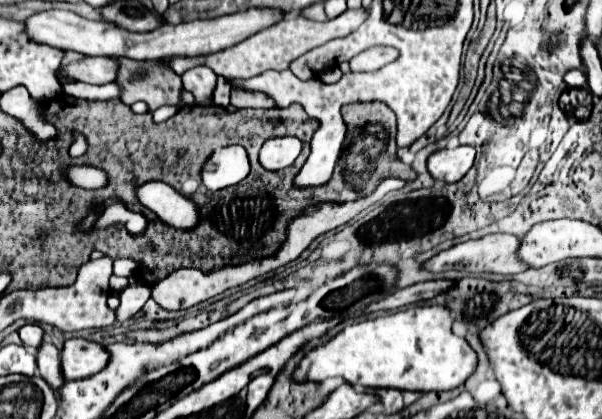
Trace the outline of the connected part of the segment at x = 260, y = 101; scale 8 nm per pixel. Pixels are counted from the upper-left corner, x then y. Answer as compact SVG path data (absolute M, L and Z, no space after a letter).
M231 88L231 104L235 108L273 108L273 100L263 92L245 92L241 88Z

